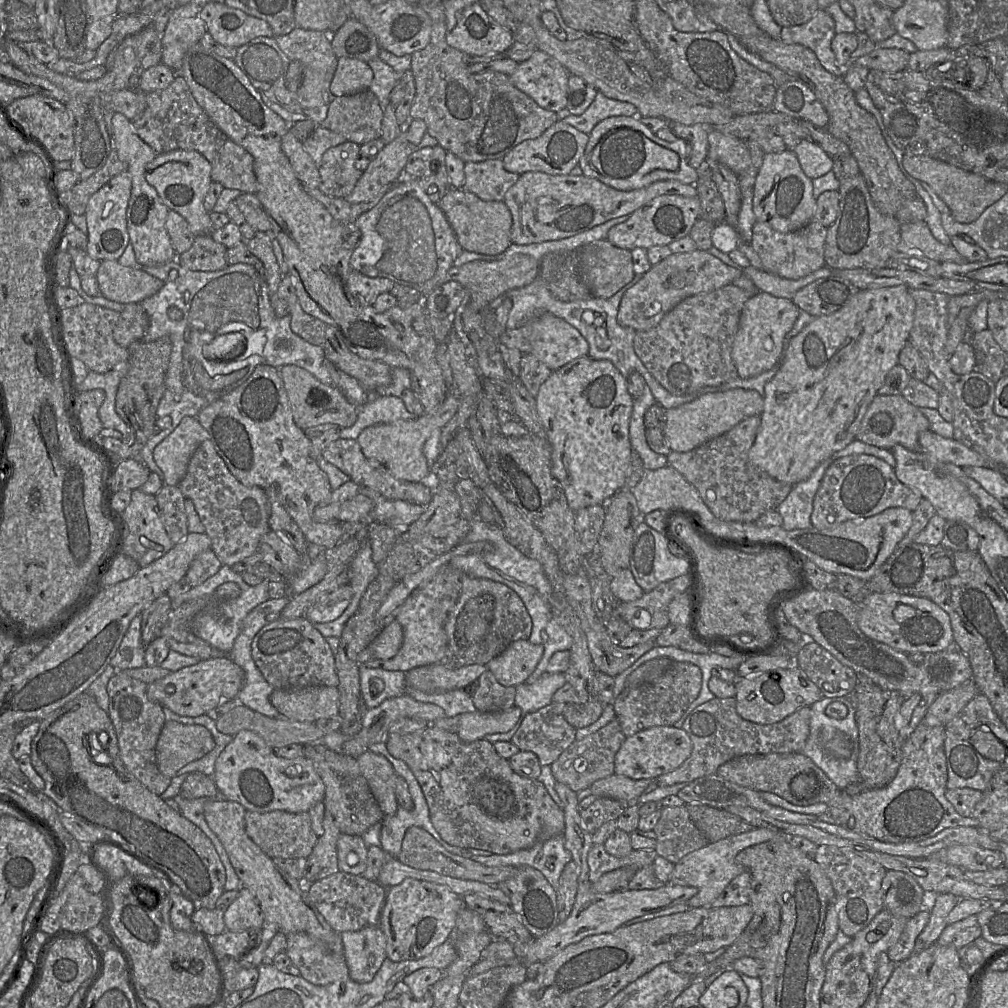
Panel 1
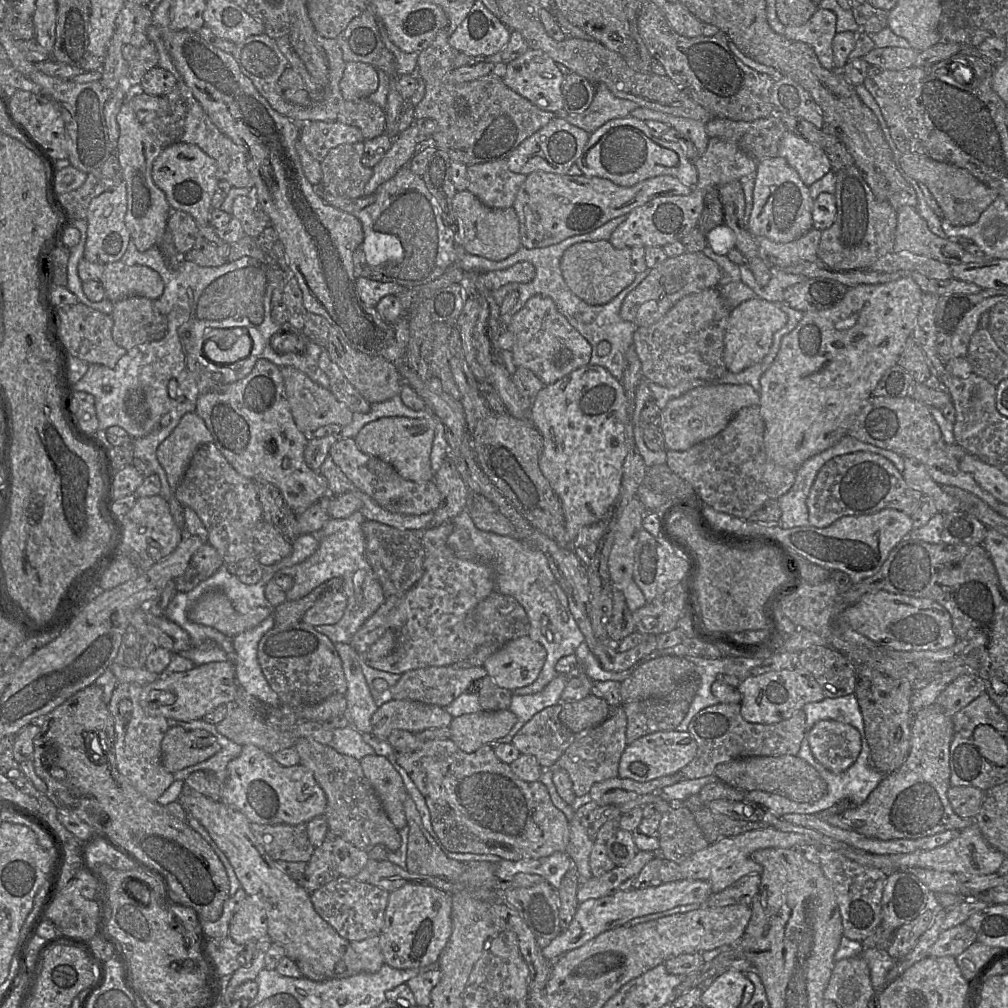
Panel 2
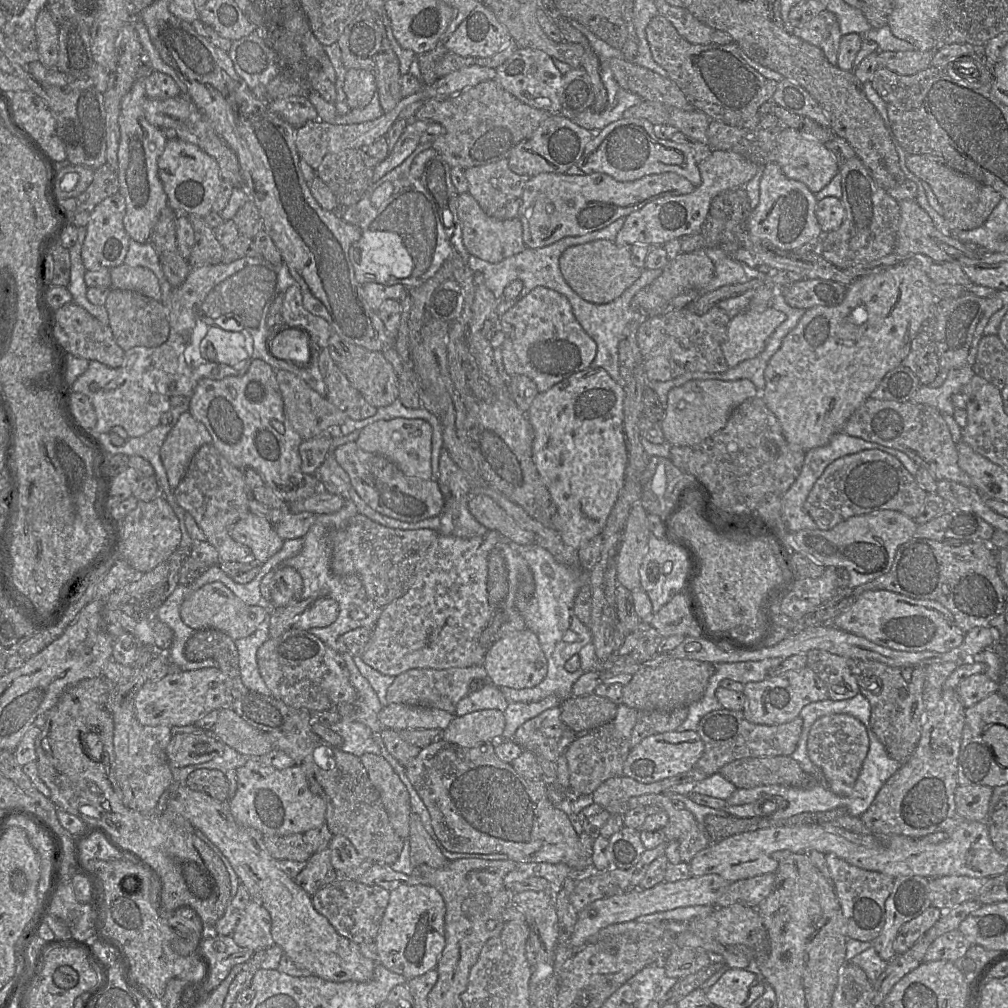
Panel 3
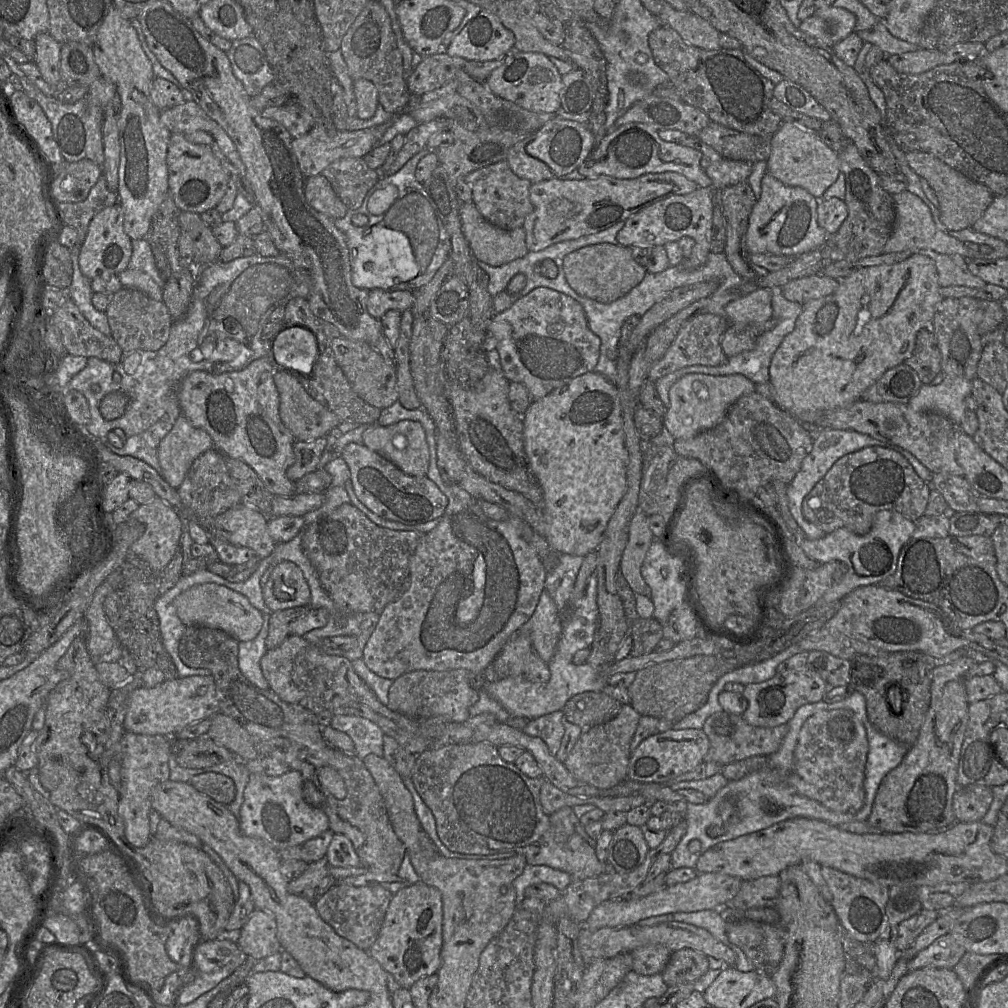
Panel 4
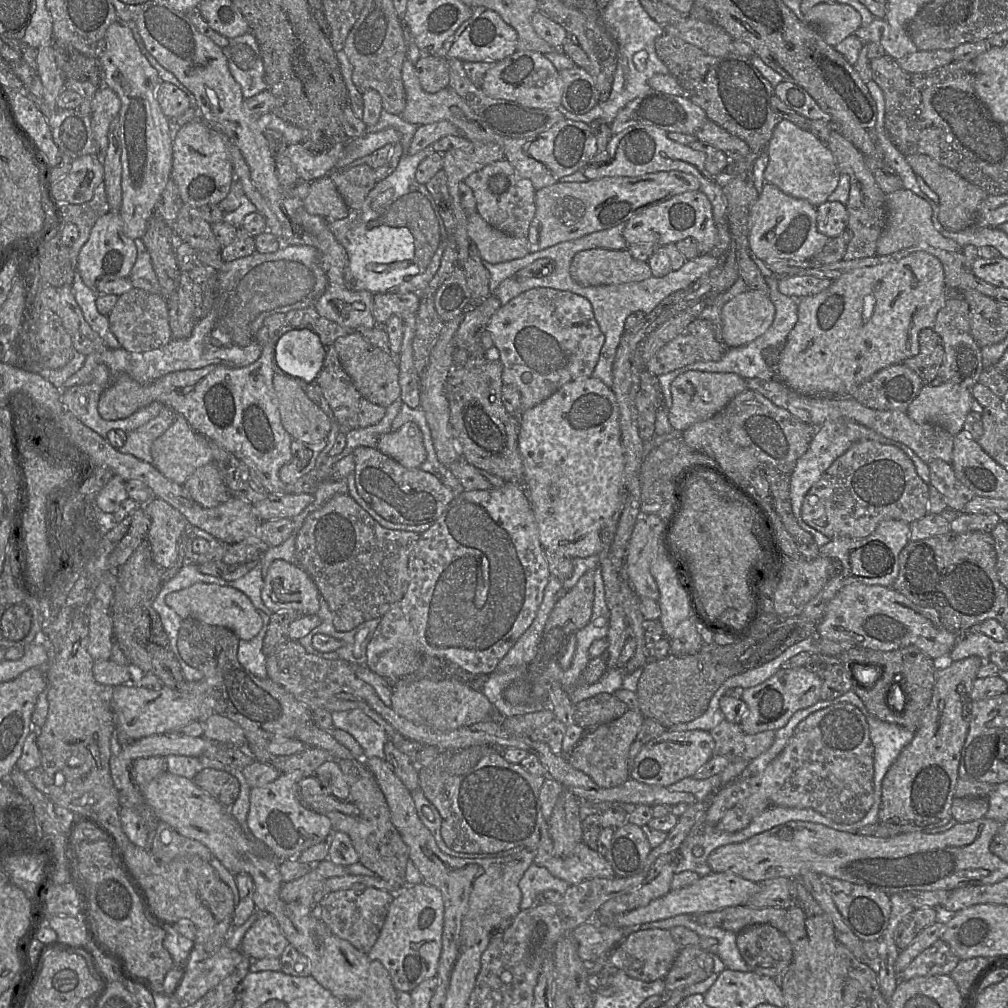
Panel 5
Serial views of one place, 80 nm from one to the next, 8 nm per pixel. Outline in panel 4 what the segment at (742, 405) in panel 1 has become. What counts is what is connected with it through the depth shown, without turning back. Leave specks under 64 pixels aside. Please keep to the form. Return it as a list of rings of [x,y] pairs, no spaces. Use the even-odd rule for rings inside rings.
[[[691,373],[679,379],[669,391],[670,405],[663,426],[677,439],[690,439],[711,430],[726,417],[731,406],[742,396],[755,393],[755,384],[741,374],[712,376]]]

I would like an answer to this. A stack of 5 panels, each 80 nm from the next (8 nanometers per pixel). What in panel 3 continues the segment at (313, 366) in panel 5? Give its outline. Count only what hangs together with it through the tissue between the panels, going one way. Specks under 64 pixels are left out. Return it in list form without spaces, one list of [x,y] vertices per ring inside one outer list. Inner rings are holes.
[[[283,327],[272,339],[268,339],[268,349],[277,359],[306,365],[311,359],[310,337],[298,328]]]

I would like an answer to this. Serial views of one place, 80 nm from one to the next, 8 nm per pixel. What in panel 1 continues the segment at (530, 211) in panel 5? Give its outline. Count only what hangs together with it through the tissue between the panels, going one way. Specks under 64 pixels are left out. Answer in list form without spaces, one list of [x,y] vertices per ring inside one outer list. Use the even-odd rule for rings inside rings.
[[[501,159],[466,162],[464,174],[465,180],[461,189],[484,201],[503,201],[507,190],[520,176],[506,171]]]

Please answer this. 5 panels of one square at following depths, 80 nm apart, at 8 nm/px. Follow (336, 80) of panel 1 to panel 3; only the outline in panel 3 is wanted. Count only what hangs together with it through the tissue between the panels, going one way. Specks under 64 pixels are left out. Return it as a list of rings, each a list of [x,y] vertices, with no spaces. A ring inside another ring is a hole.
[[[363,69],[346,71],[343,90],[351,110],[365,108],[372,100],[377,87],[374,76]]]

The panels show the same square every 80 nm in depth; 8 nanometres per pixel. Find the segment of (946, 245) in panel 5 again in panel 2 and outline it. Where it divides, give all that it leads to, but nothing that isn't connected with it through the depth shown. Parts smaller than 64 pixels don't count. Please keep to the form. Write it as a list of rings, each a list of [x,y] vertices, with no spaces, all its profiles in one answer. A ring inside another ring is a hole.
[[[912,206],[897,210],[893,251],[923,255],[948,265],[976,262],[957,239],[941,238],[931,232],[927,222]]]

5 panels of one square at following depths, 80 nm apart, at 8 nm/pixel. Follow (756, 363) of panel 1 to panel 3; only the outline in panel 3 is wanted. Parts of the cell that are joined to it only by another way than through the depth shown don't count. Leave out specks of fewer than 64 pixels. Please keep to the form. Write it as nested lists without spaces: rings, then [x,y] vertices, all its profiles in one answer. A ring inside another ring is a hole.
[[[772,307],[763,312],[745,310],[732,318],[723,343],[729,368],[763,352],[769,337],[785,320],[786,315]]]

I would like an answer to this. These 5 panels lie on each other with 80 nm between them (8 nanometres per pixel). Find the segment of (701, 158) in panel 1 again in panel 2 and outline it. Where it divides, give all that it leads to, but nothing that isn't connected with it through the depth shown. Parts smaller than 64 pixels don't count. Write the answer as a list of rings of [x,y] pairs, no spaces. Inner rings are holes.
[[[637,107],[630,113],[630,116],[643,121],[653,120],[668,125],[684,138],[691,141],[699,156],[707,149],[709,137],[705,128],[706,123],[689,118],[673,116],[644,107]]]

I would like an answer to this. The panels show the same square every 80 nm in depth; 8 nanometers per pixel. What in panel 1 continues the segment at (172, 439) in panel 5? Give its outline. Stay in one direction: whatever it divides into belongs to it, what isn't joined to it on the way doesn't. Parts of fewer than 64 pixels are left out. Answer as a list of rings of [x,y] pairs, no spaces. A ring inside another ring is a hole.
[[[184,417],[174,431],[154,449],[156,464],[163,472],[163,483],[178,486],[184,478],[190,459],[210,434],[197,417]]]

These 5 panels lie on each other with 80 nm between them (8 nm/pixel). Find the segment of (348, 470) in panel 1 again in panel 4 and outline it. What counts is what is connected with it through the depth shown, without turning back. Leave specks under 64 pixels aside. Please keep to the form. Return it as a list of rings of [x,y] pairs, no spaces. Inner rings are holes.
[[[349,443],[343,449],[341,458],[349,467],[356,496],[378,516],[405,525],[417,525],[440,519],[444,515],[448,499],[427,476],[407,475],[363,444]]]

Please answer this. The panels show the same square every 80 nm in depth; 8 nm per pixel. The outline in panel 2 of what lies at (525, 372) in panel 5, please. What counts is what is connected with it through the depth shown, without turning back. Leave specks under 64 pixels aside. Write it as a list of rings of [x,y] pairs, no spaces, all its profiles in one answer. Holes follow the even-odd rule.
[[[542,295],[527,300],[506,326],[514,335],[513,363],[532,371],[544,386],[555,383],[572,371],[590,362],[592,347],[561,314],[554,301]]]

